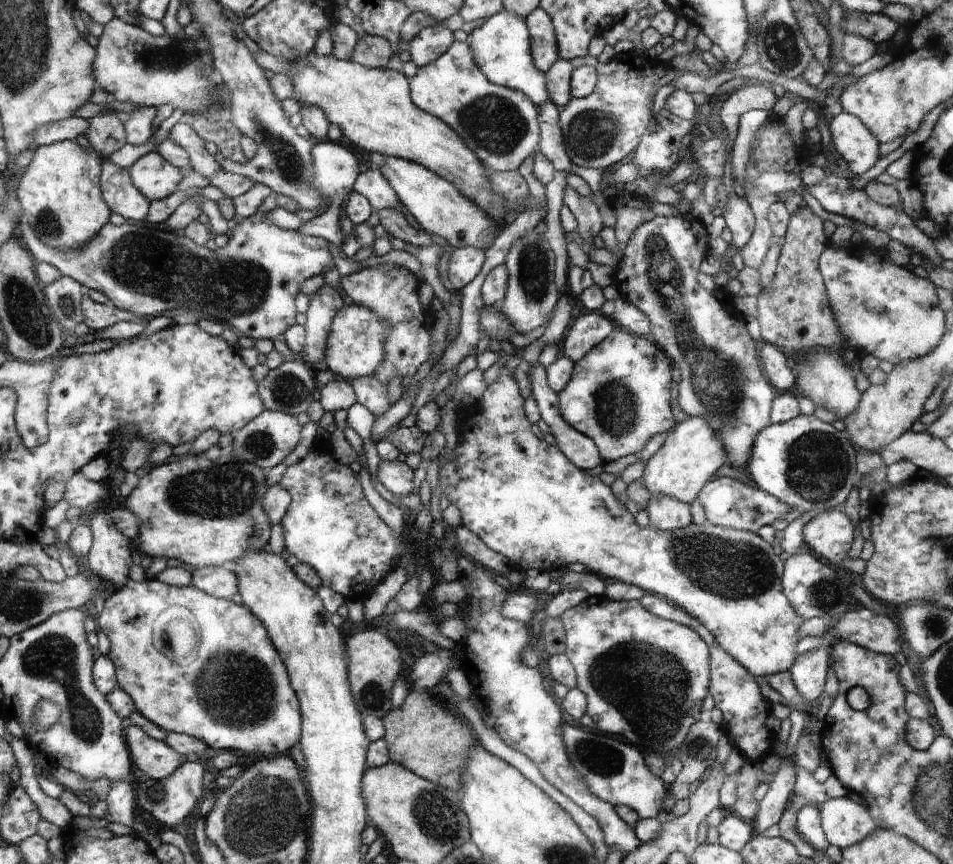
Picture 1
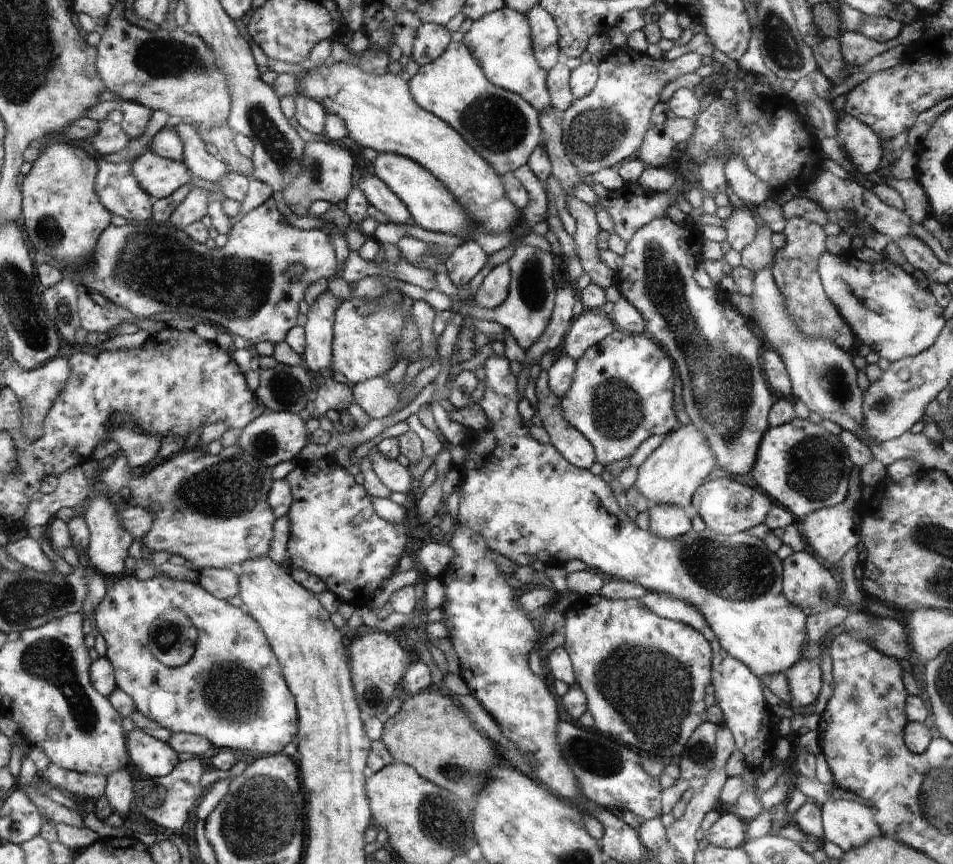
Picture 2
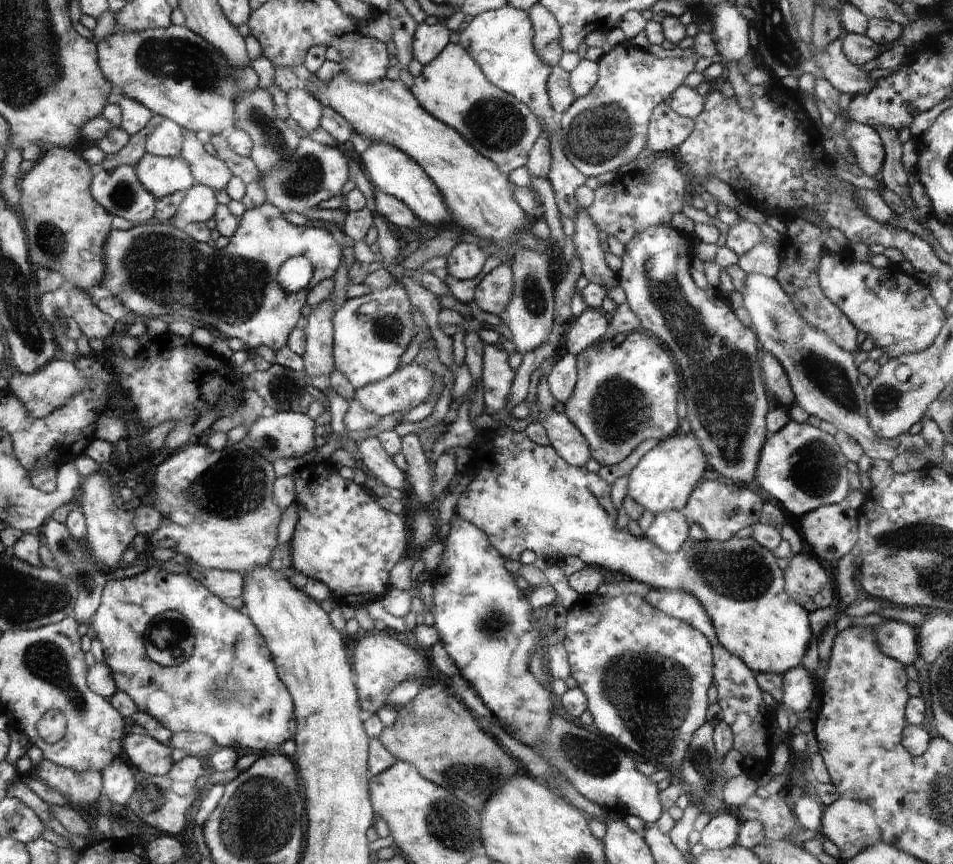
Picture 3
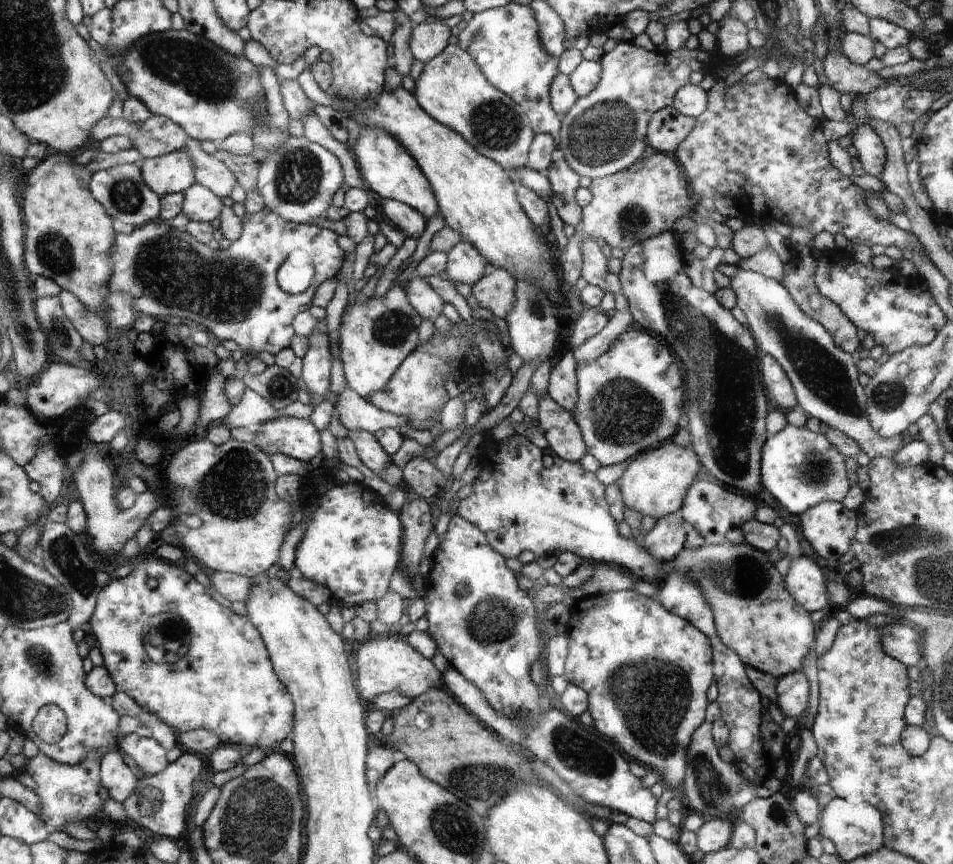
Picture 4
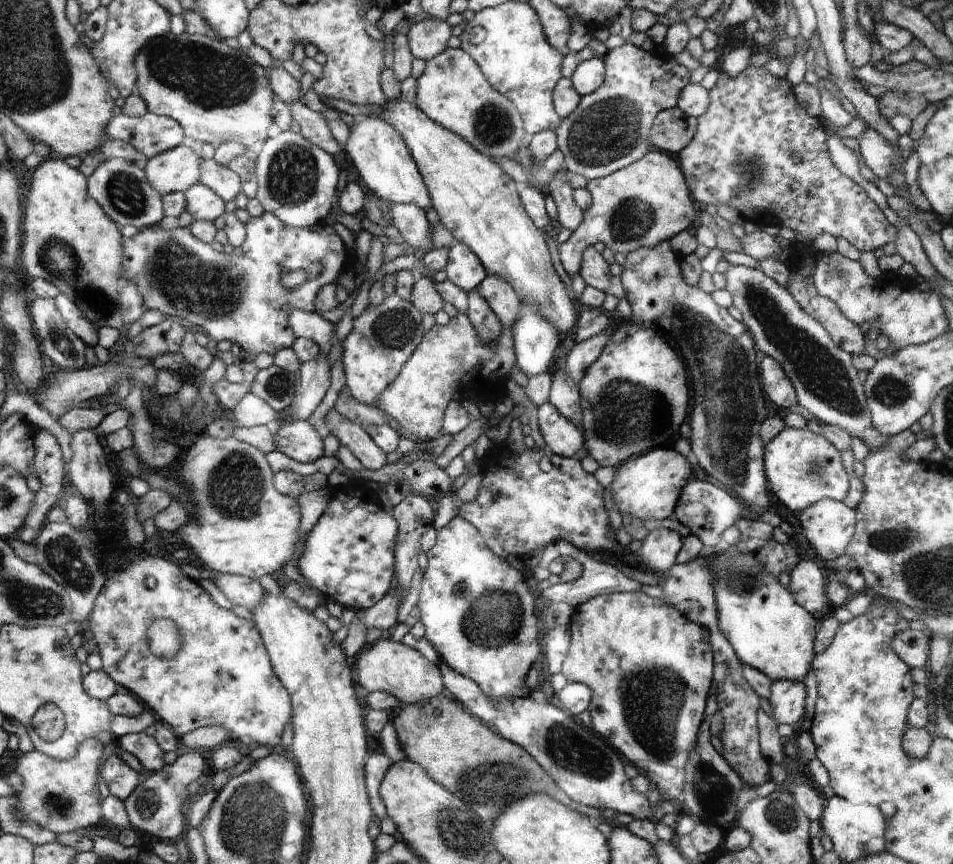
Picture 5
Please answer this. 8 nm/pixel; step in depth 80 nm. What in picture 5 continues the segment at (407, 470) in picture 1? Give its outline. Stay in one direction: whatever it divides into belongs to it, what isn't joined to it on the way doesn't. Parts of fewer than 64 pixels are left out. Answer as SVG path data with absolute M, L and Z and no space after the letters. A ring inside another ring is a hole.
M336 410L330 411L326 420L325 432L332 433L360 460L364 468L378 470L389 462L388 454L358 423L350 422Z

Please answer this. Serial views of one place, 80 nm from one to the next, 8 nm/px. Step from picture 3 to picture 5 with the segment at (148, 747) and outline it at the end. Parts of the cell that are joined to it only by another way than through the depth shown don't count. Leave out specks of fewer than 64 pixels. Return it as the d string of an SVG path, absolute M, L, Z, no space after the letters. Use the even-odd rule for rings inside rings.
M145 732L128 733L117 738L116 744L118 748L128 752L128 756L136 756L143 768L150 772L158 772L164 768L164 752L152 735Z

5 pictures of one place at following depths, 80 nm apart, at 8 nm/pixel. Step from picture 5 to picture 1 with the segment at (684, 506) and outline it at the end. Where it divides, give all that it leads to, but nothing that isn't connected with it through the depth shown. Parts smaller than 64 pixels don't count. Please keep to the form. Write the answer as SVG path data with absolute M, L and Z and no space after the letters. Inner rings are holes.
M718 477L704 486L700 496L696 500L703 508L707 522L714 526L733 528L755 533L758 528L772 524L778 518L784 518L788 512L793 511L781 499L774 495L762 492L760 488L742 484L738 480L732 480L731 477Z

